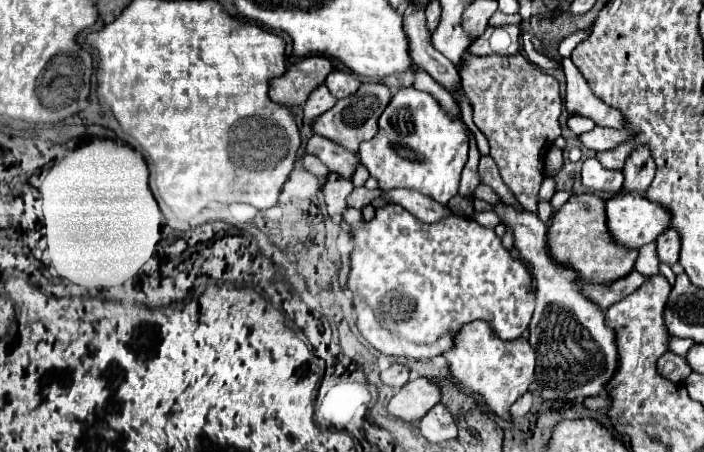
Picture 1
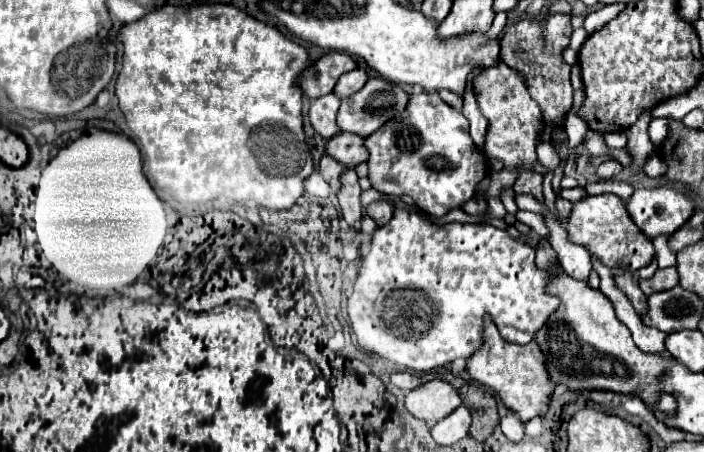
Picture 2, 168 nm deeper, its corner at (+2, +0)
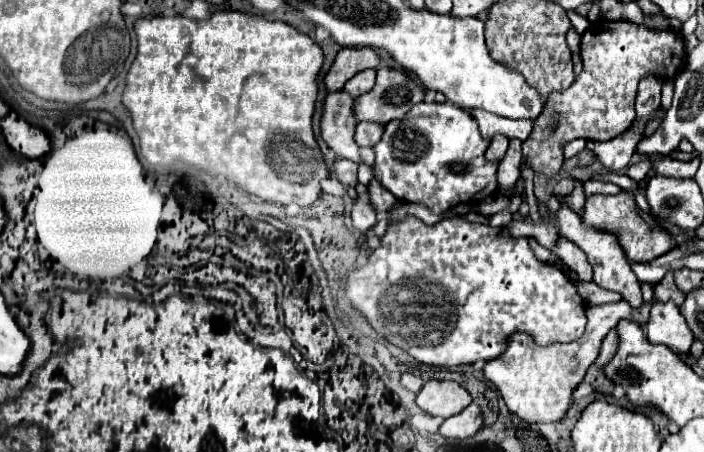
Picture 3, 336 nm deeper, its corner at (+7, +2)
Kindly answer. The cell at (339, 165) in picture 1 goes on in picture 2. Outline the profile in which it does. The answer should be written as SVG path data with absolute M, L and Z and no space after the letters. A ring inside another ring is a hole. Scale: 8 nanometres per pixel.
M340 132L334 138L326 140L324 152L332 156L336 162L344 164L346 168L356 168L358 164L368 160L368 152L364 148L364 138L348 132Z

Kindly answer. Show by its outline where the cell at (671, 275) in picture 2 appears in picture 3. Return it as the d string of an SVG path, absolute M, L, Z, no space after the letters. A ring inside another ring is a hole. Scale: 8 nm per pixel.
M670 270L663 277L663 280L655 286L655 294L663 294L663 296L655 296L655 298L657 298L657 300L673 300L677 306L681 306L683 300L685 300L685 294L679 292L673 276L674 273Z

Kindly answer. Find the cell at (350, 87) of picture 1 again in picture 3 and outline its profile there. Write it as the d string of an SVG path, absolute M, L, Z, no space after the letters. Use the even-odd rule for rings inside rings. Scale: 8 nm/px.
M363 70L345 84L345 90L351 92L353 98L357 98L357 96L369 92L373 86L375 86L375 70Z

